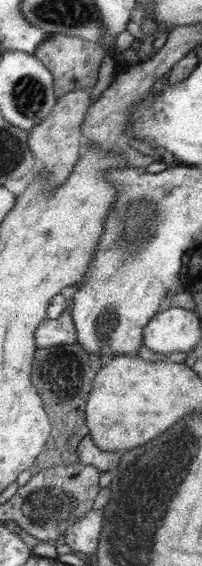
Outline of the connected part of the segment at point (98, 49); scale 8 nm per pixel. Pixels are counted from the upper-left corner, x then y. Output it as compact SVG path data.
M51 33L47 40L44 40L33 54L48 67L56 86L57 98L64 96L79 88L92 88L99 79L99 69L106 51L101 44L88 42L78 36L66 36L64 34Z

